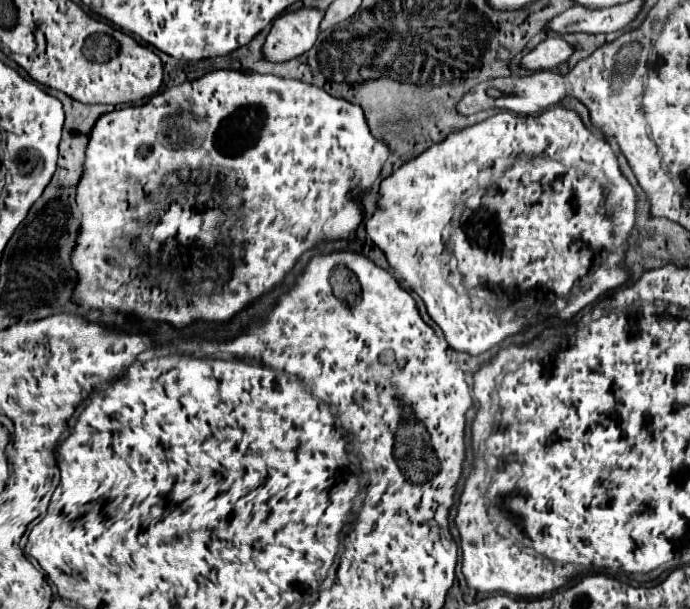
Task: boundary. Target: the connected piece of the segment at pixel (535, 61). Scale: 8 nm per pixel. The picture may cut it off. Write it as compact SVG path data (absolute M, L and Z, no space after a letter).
M561 36L547 38L527 56L523 56L521 66L529 68L529 70L551 70L551 68L563 64L573 52L575 52L575 46L571 46Z

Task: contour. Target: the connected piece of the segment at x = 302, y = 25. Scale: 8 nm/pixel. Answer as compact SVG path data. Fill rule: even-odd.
M313 6L279 16L263 46L265 56L269 60L285 62L307 52L319 36L319 24L323 16L325 14Z

